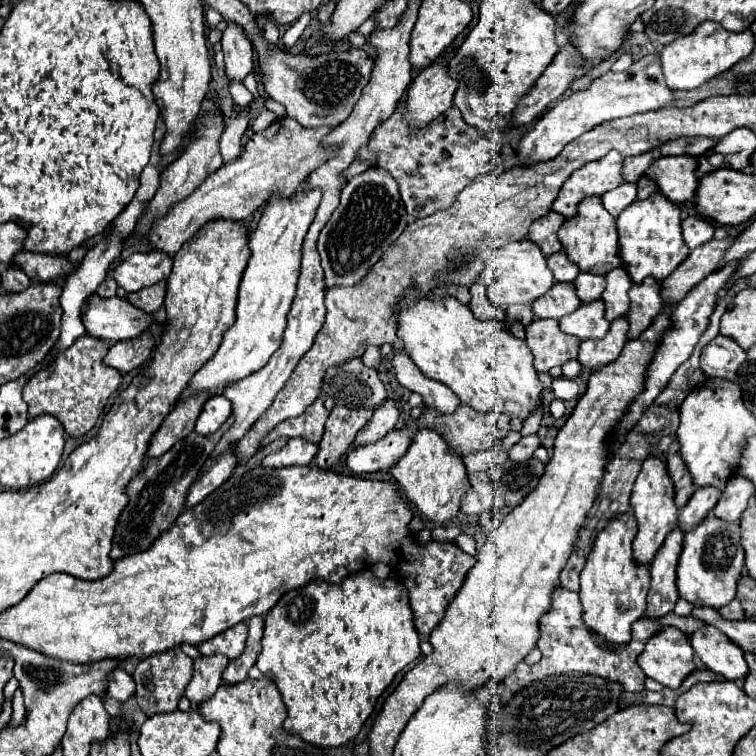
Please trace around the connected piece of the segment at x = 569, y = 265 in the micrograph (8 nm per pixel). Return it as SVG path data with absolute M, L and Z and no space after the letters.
M563 252L551 254L547 258L547 266L553 270L557 282L573 282L579 274L579 268L575 268L575 262L571 262Z

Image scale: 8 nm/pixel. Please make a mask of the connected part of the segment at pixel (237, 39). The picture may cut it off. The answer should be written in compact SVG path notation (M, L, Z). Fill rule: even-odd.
M229 22L223 32L223 52L225 52L225 74L233 82L243 82L253 70L253 46L243 34L243 30Z

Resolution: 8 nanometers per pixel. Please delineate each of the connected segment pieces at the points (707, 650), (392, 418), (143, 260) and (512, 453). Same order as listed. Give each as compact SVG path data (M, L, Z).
M705 624L697 632L693 632L691 646L709 670L727 680L745 678L749 672L747 662L743 658L743 650L739 650L735 642L723 636L721 630L715 630L715 626Z
M387 400L385 404L379 406L379 410L375 410L367 426L359 430L353 446L365 446L365 444L379 442L383 436L387 436L395 428L397 420L399 420L399 408L395 406L395 400Z
M135 252L129 258L121 260L111 272L117 286L123 288L127 294L153 286L155 282L167 278L169 274L171 274L171 258L161 252L149 254Z
M529 434L525 438L521 438L511 450L509 450L509 458L515 460L515 462L523 462L523 460L529 460L533 456L533 452L541 446L541 440L539 440L539 434Z

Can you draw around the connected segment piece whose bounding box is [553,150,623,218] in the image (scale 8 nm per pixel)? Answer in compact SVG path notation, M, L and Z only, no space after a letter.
M611 150L601 160L575 170L561 186L561 192L553 202L553 210L563 214L565 218L575 216L577 204L585 196L603 196L607 190L613 190L623 182L621 166L623 156L617 150Z

